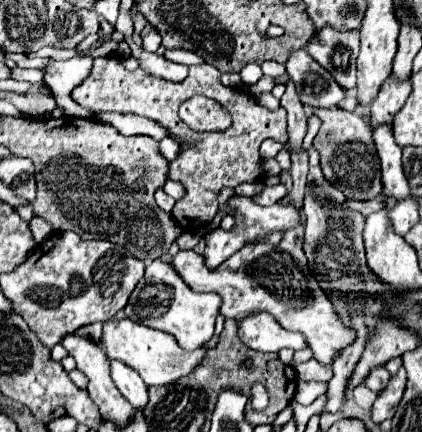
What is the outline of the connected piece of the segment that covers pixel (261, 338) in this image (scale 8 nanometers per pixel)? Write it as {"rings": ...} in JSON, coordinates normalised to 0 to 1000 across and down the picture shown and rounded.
{"rings":[[[609,727],[566,741],[566,778],[581,801],[604,806],[614,815],[661,815],[666,806],[690,806],[690,810],[732,806],[713,769],[690,769],[666,759],[637,727]]]}

